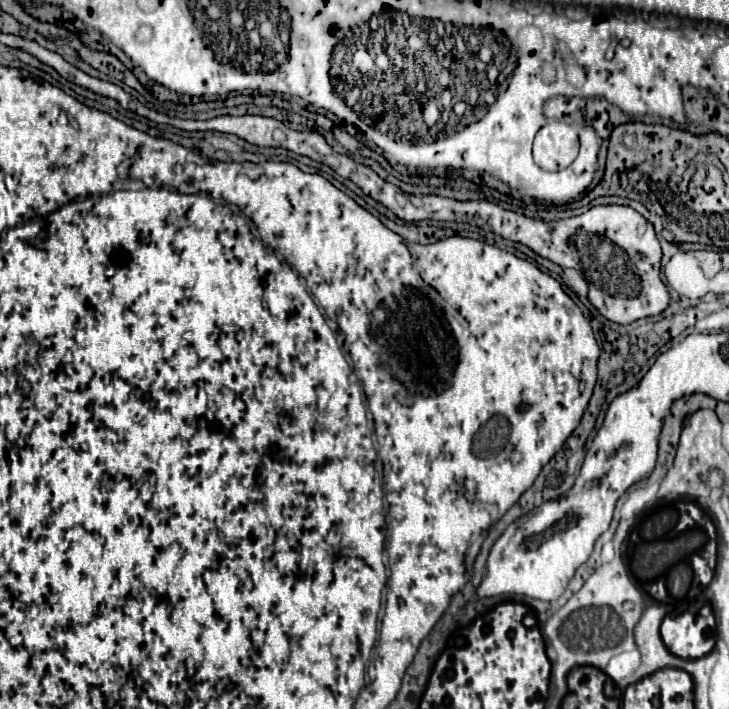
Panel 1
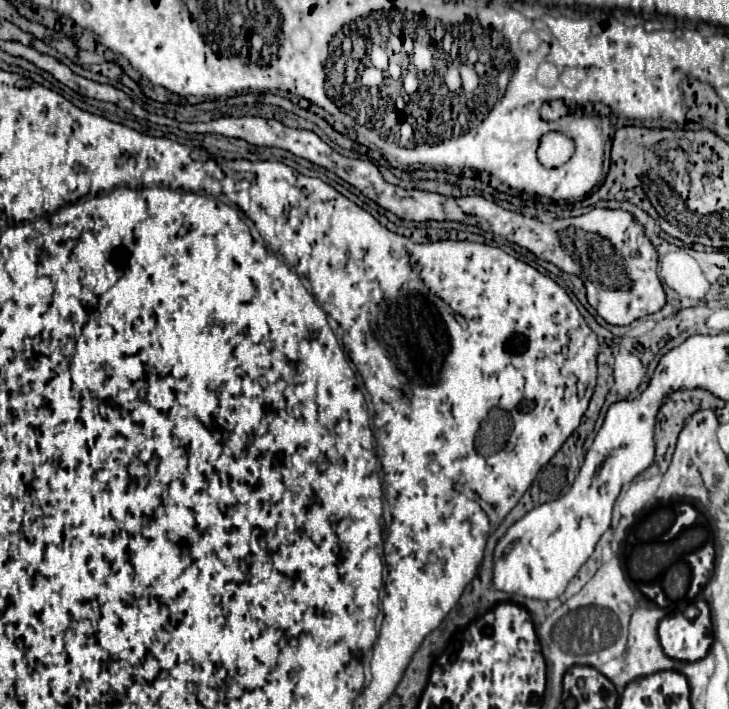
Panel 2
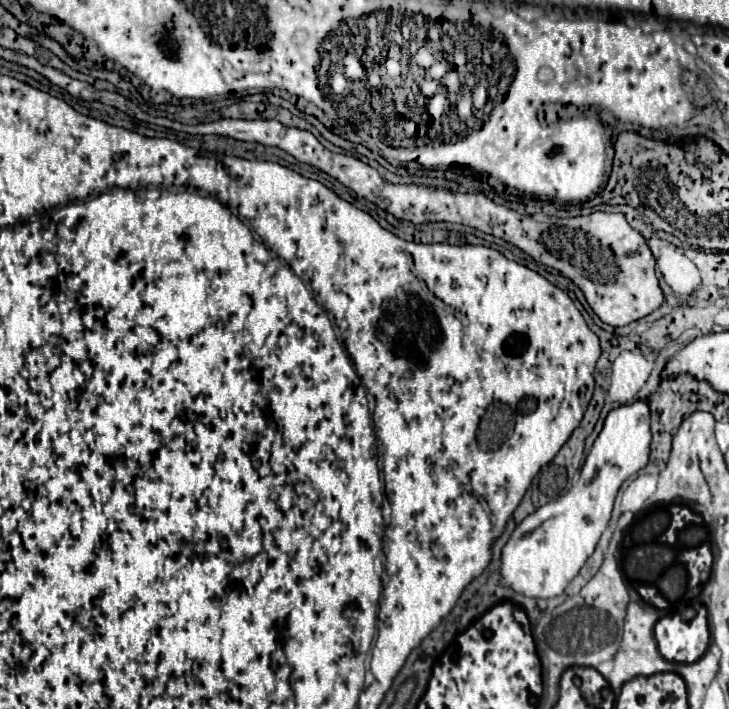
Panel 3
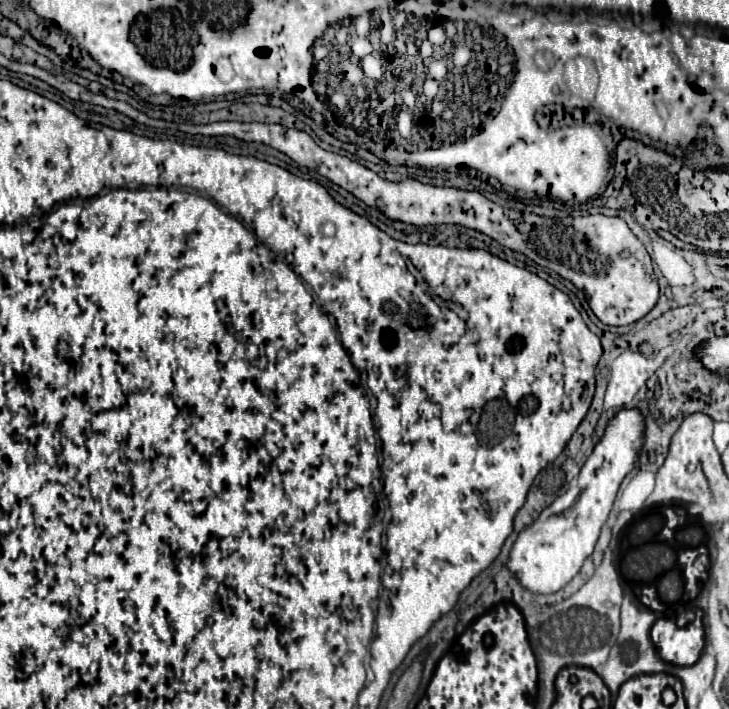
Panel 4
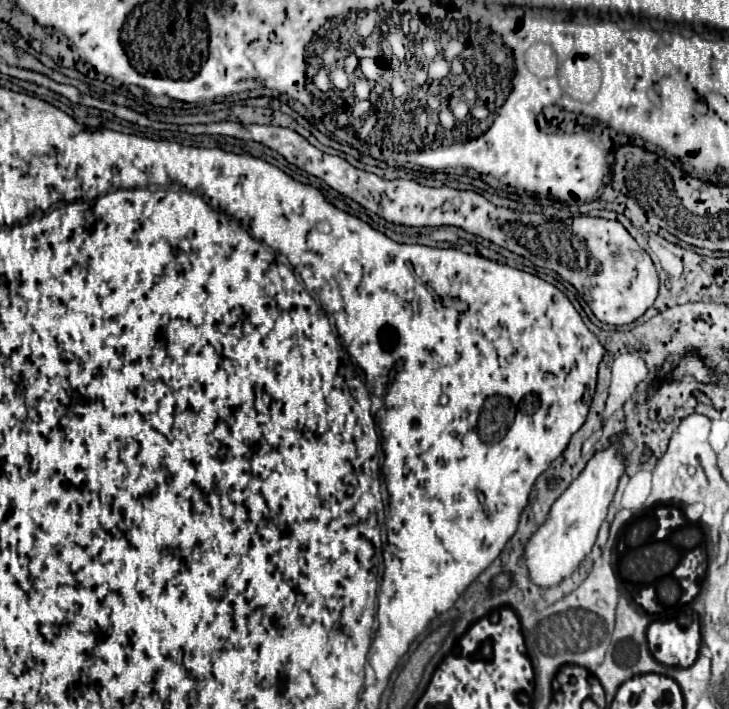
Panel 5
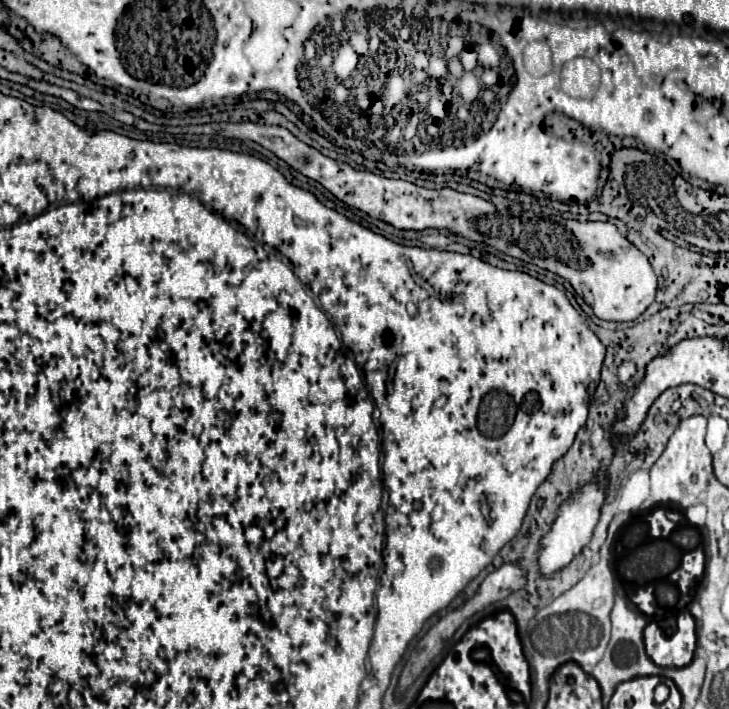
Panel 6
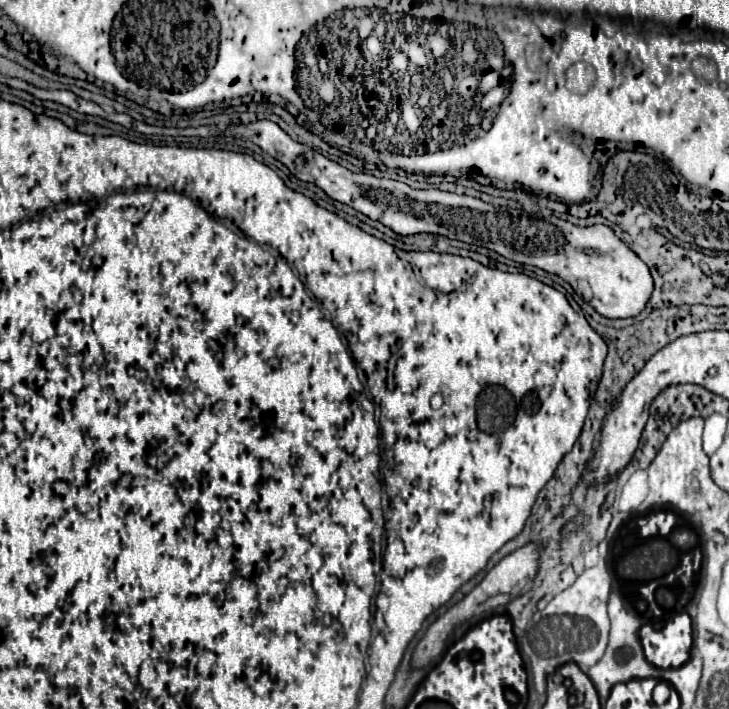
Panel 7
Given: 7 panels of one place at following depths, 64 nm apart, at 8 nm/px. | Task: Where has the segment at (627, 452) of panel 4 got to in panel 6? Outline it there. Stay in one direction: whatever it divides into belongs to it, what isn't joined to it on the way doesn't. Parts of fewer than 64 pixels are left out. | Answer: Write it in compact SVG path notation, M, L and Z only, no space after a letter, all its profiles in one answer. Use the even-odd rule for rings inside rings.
M586 484L578 494L574 494L568 502L560 506L560 514L552 524L550 532L542 540L542 554L540 554L540 568L544 576L550 576L564 568L576 554L582 552L584 544L590 540L592 530L600 516L600 506L604 502L604 486L602 484Z

